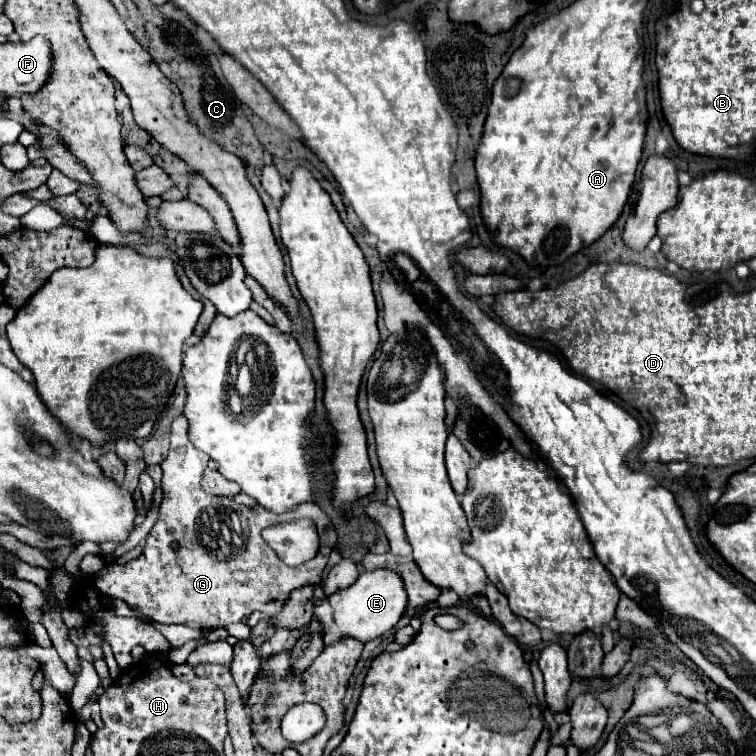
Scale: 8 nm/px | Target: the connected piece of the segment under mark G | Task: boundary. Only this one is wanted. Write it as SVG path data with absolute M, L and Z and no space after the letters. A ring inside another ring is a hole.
M177 416L171 424L169 454L161 462L163 502L159 508L159 520L151 528L139 558L131 560L125 566L119 566L119 564L105 566L93 576L93 584L101 594L123 600L129 608L141 612L143 616L159 624L183 624L197 630L209 630L209 628L225 628L227 624L235 624L235 622L245 622L253 610L259 610L267 616L275 616L277 612L281 612L281 608L285 606L285 600L289 600L289 594L293 590L307 584L319 584L323 568L327 566L329 552L337 542L337 532L329 516L317 504L303 504L291 514L291 520L297 520L297 518L313 520L317 524L317 532L321 540L319 552L313 560L291 568L283 564L277 558L277 554L261 538L263 528L279 524L285 518L273 512L267 512L259 504L255 508L247 508L229 498L207 494L201 488L201 476L203 476L203 470L207 468L207 462L209 462L209 456L197 450L187 438L185 416Z

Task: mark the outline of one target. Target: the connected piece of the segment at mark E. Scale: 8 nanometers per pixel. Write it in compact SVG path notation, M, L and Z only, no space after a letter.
M385 568L385 570L371 570L359 574L353 586L335 592L325 602L319 602L315 606L315 616L323 624L325 644L335 642L343 636L353 636L361 642L367 642L391 630L403 616L405 606L407 606L407 592L405 592L405 584L401 584L401 574L393 572L391 568Z

